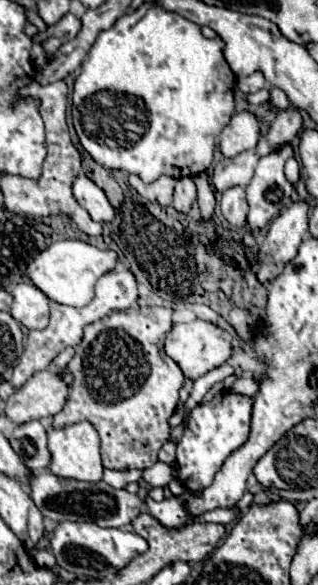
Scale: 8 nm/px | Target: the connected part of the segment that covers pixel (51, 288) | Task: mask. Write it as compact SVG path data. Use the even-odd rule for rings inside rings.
M57 241L45 251L41 251L29 265L29 277L35 287L39 287L51 301L71 305L71 307L85 307L93 299L93 287L97 279L117 267L117 253L115 251L101 251L83 241ZM67 251L81 251L77 255L67 255Z

